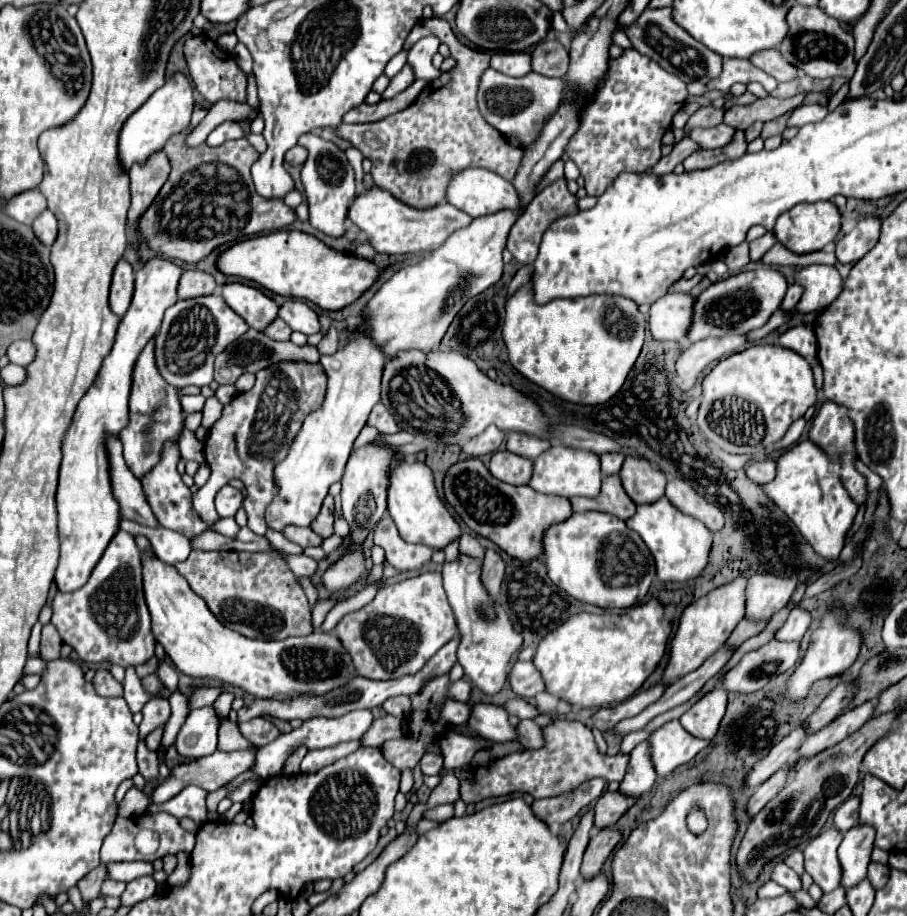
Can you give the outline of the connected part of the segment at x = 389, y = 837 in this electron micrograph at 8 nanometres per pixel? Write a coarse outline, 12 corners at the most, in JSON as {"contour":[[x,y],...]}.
{"contour":[[395,828],[379,838],[376,848],[353,868],[358,873],[370,865],[383,851],[384,847],[396,838]]}

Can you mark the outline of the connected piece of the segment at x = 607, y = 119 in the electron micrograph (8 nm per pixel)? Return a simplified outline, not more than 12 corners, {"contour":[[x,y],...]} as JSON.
{"contour":[[636,49],[612,59],[566,155],[598,197],[644,173],[686,83]]}

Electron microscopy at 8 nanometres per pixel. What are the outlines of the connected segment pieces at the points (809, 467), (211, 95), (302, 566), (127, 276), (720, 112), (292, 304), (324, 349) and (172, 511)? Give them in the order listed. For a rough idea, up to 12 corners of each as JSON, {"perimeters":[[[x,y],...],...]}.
{"perimeters":[[[814,441],[778,459],[764,491],[824,561],[858,505]],[[188,35],[184,55],[208,103],[246,101],[246,75],[208,35]],[[288,555],[296,577],[312,577],[318,563],[306,555]],[[120,259],[110,287],[110,309],[128,311],[134,291],[134,269]],[[700,107],[688,121],[694,127],[716,127],[724,121],[722,107]],[[286,301],[280,307],[294,331],[322,333],[318,313],[304,301]],[[330,327],[328,335],[316,345],[320,355],[338,349],[338,333]],[[168,443],[160,463],[142,479],[158,523],[188,539],[204,531],[238,533],[234,519],[204,523],[192,507]]]}

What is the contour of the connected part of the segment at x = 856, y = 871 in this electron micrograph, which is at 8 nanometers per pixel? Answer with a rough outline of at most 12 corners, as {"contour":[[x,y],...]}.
{"contour":[[856,825],[844,835],[838,857],[844,889],[866,877],[874,827]]}

